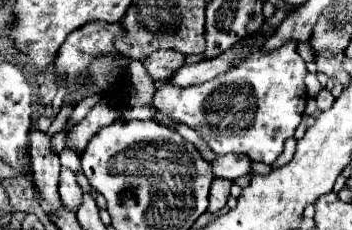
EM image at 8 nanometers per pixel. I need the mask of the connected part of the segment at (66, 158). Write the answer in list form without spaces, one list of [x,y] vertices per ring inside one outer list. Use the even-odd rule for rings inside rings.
[[[65,147],[59,157],[61,157],[61,165],[63,165],[63,167],[71,169],[73,173],[77,173],[77,169],[79,169],[79,155],[77,155],[73,149],[67,149],[67,147]]]

